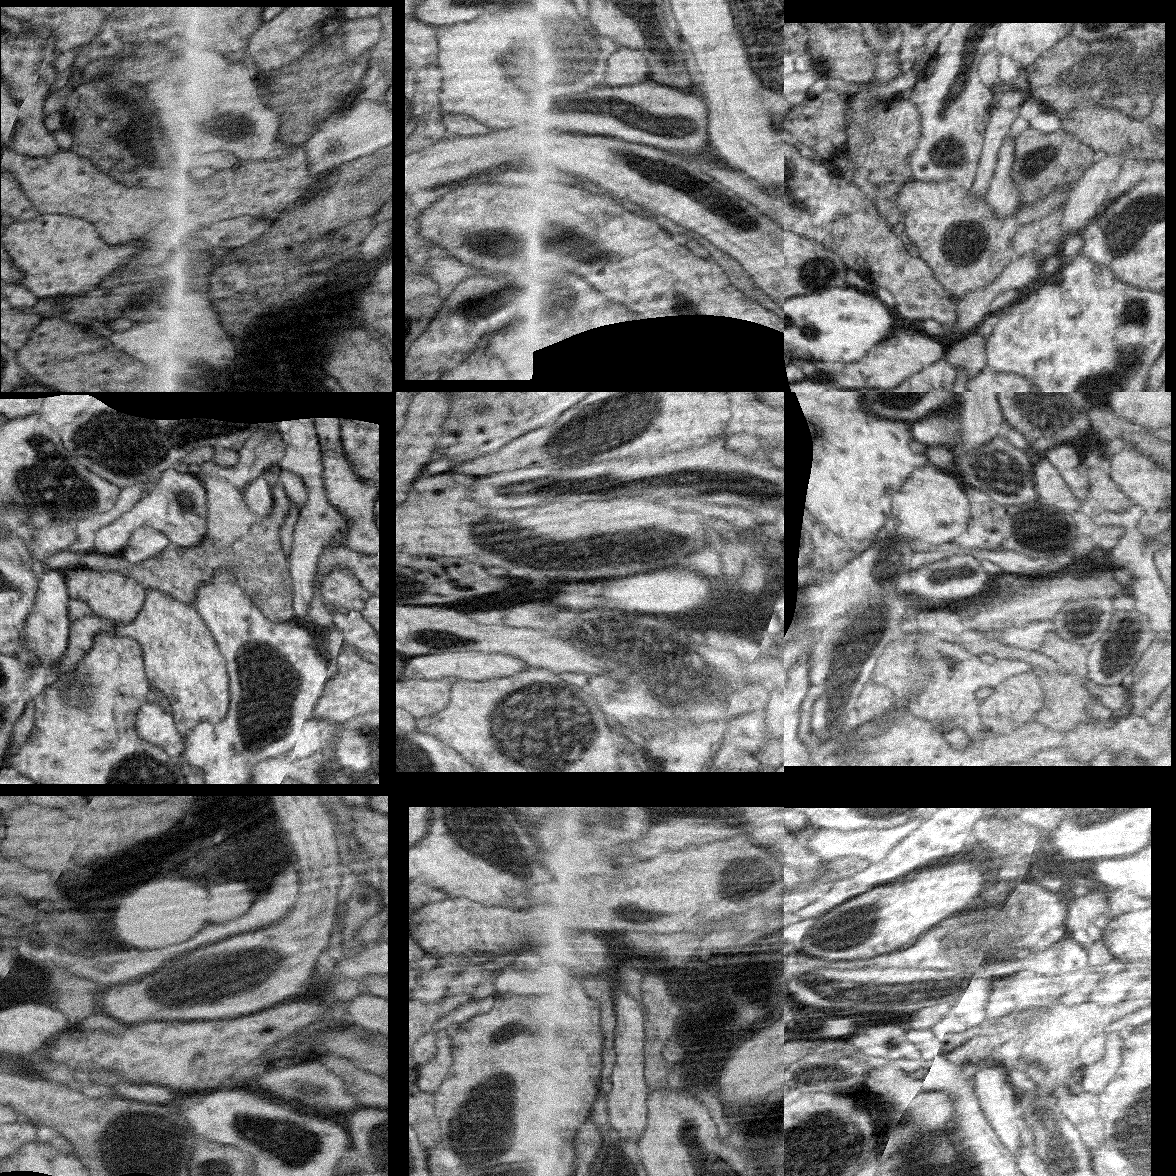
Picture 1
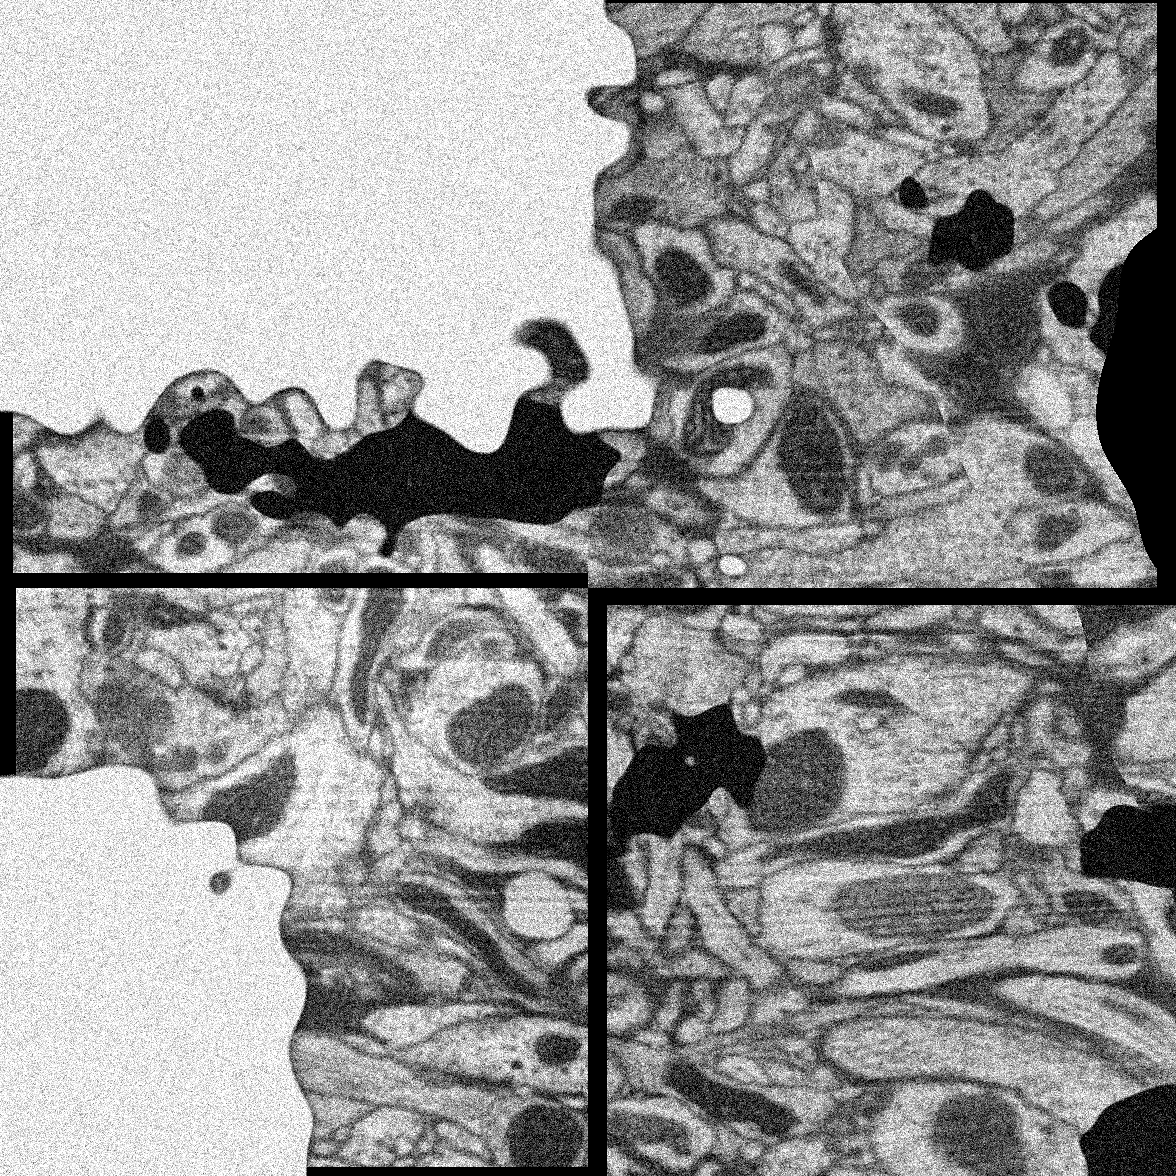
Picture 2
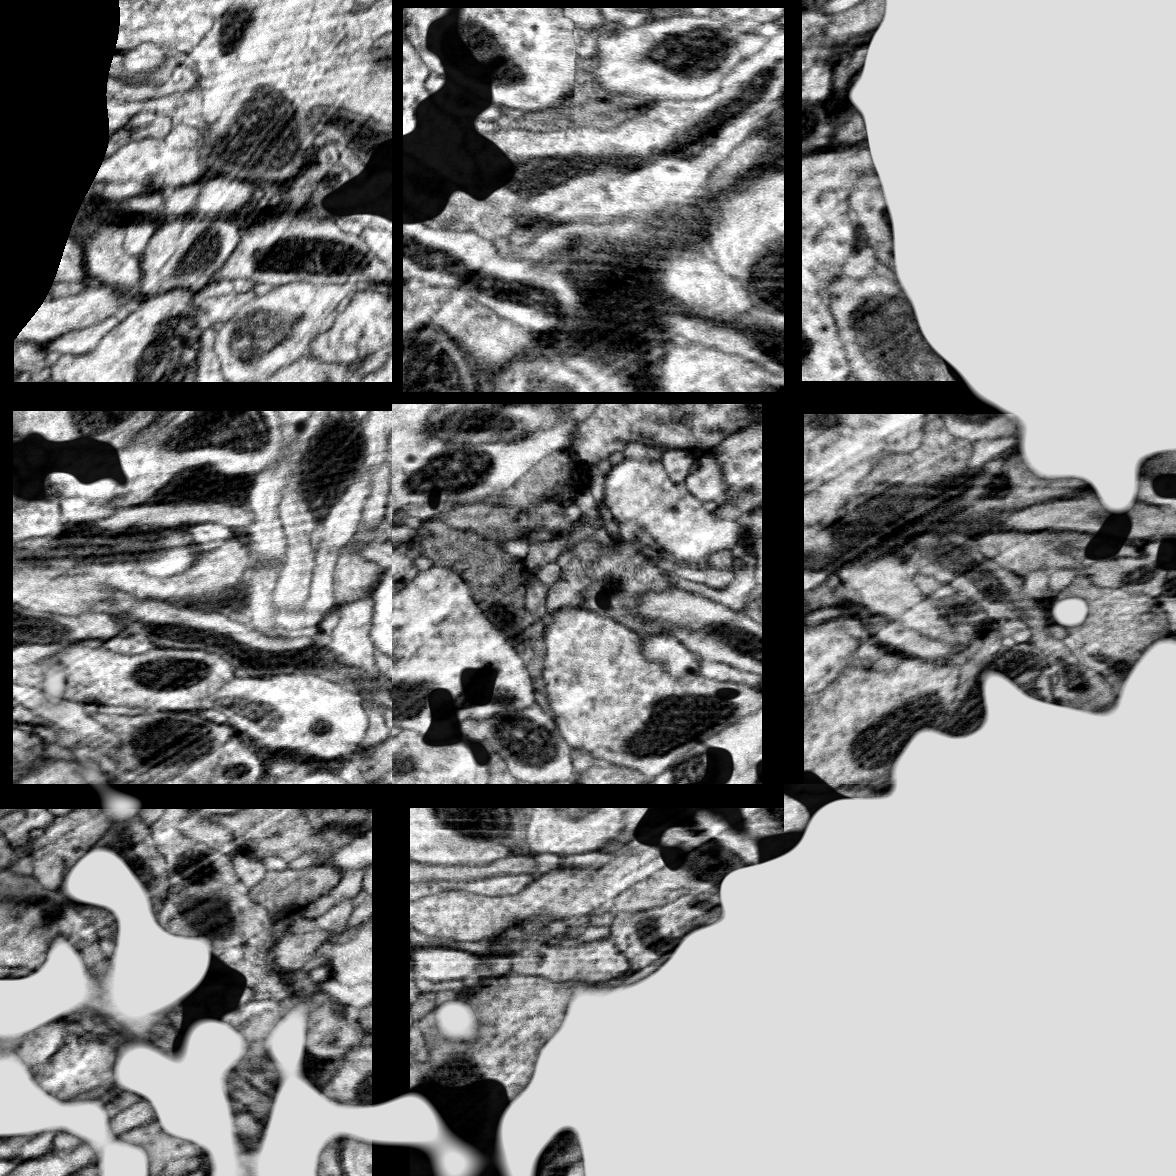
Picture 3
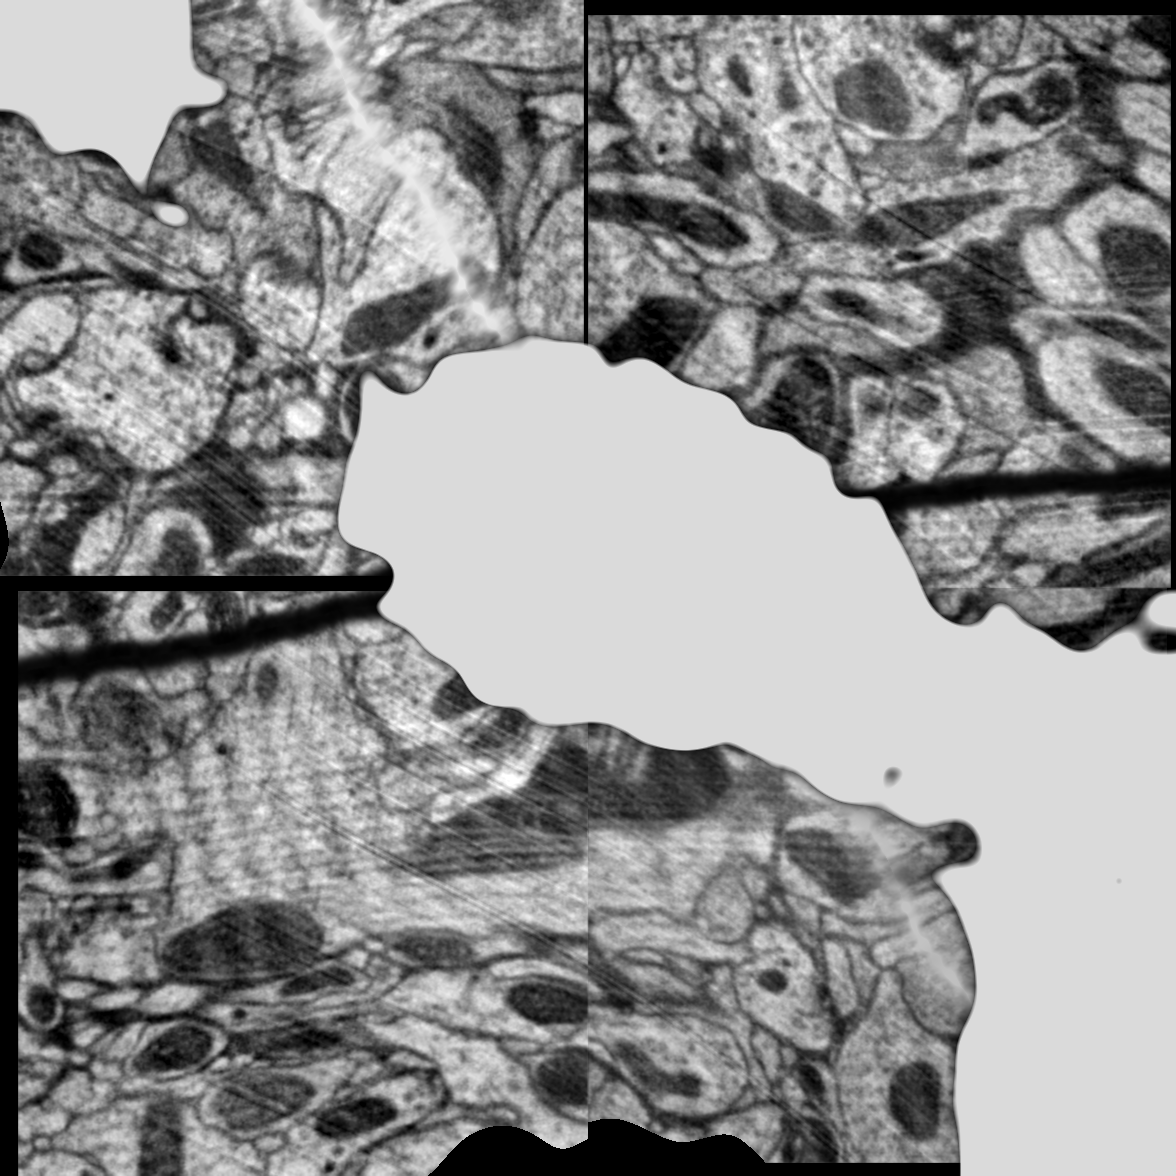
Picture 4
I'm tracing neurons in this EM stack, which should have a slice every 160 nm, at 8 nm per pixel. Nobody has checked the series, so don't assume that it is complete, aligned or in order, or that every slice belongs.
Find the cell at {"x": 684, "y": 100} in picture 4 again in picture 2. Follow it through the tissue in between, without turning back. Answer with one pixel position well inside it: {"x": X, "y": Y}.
{"x": 687, "y": 106}

